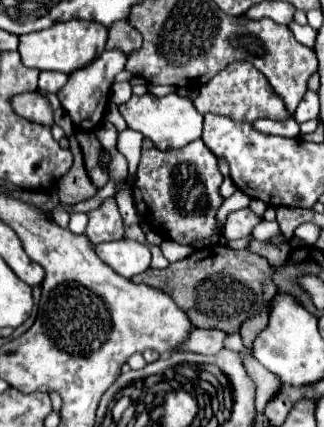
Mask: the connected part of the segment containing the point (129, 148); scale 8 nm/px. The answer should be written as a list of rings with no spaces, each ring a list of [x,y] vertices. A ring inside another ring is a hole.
[[[126,128],[124,132],[118,134],[118,150],[128,160],[128,172],[136,172],[136,166],[138,166],[138,160],[140,160],[142,140],[144,140],[144,136],[140,132],[130,130],[130,128]]]

